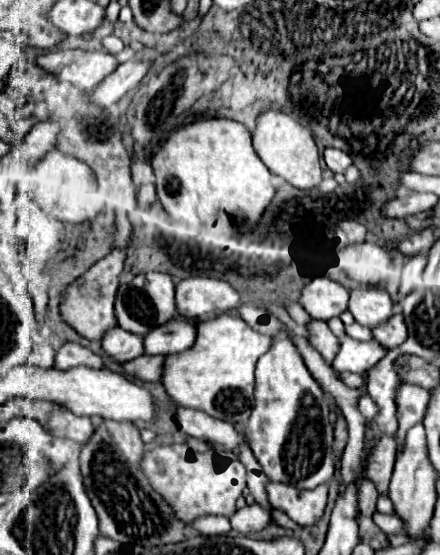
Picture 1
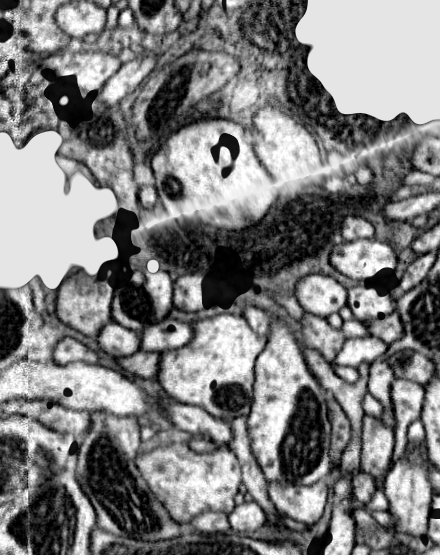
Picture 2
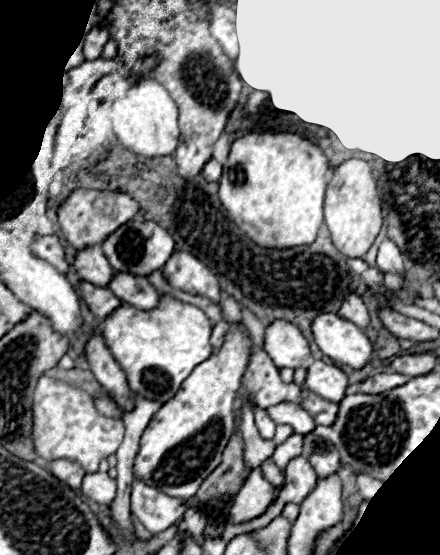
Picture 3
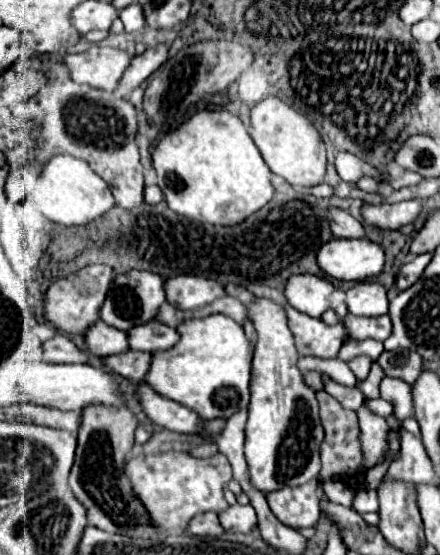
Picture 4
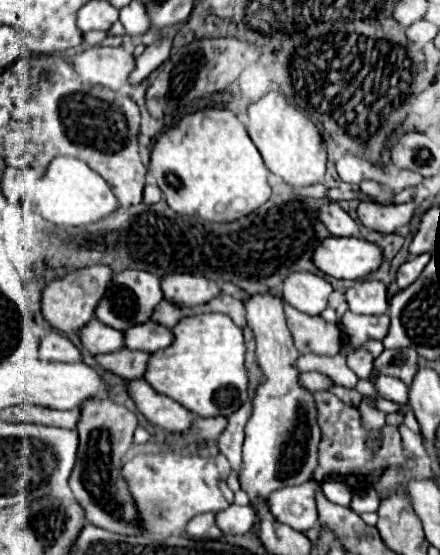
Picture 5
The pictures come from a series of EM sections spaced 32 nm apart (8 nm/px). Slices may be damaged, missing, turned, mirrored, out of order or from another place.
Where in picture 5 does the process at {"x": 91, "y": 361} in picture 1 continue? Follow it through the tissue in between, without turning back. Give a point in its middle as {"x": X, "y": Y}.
{"x": 53, "y": 348}

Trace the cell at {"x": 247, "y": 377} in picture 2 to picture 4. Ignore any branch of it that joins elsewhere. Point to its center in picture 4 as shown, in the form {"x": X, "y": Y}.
{"x": 208, "y": 372}

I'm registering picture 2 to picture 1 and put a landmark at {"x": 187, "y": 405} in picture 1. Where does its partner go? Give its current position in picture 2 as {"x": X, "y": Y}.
{"x": 186, "y": 402}

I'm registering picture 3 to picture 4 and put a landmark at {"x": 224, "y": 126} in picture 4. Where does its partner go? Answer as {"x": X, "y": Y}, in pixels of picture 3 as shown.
{"x": 310, "y": 155}

